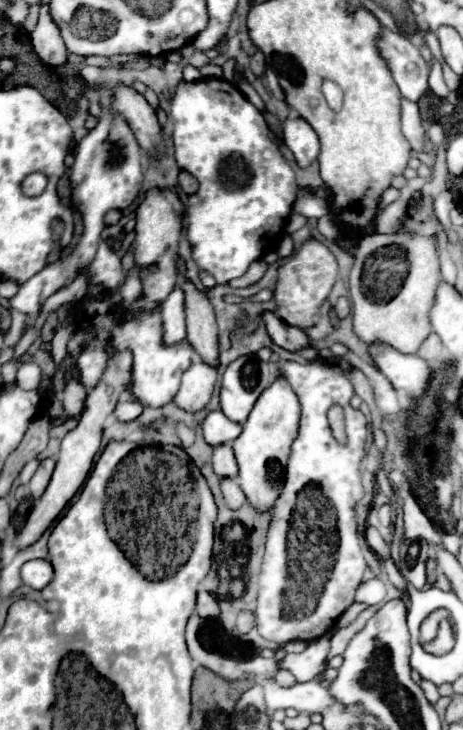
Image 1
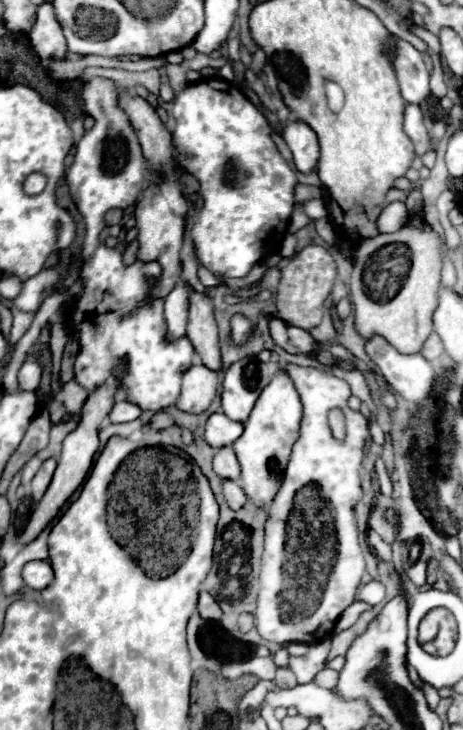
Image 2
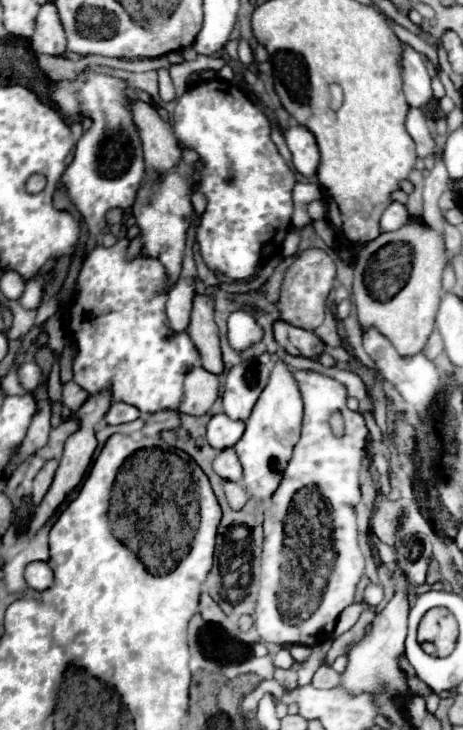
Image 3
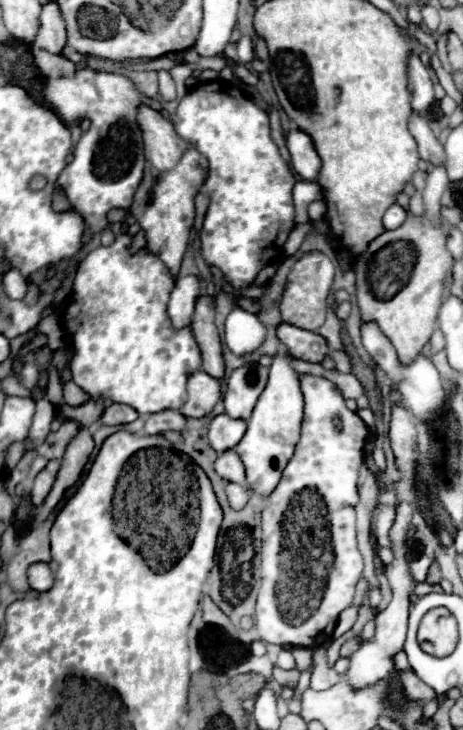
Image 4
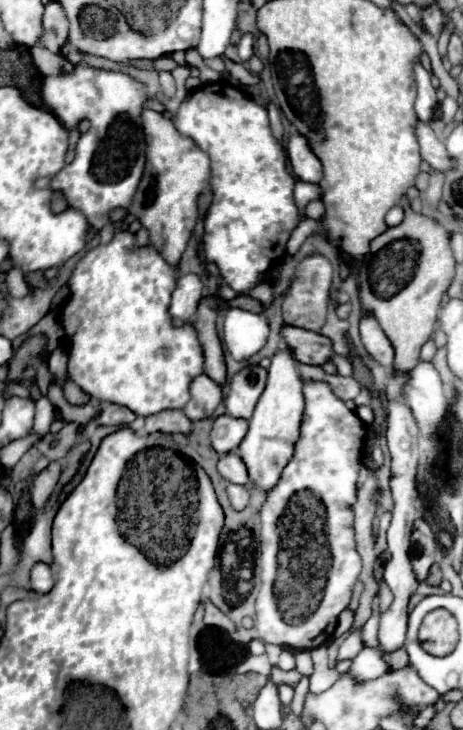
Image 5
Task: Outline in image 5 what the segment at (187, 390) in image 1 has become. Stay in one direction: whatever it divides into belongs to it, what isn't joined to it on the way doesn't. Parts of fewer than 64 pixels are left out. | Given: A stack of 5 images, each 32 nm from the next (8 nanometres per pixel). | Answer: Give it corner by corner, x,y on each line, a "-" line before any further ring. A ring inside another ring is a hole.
200,374
190,384
190,400
182,408
182,412
190,420
202,420
202,418
212,416
212,412
216,410
220,400
222,400
220,386
212,378
208,378
206,374

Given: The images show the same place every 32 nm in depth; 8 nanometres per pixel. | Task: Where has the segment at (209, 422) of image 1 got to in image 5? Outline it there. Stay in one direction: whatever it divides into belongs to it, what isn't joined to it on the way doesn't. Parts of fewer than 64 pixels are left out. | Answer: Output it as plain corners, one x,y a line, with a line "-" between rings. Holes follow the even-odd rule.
222,414
214,420
212,430
210,430
210,440
212,448
216,448
218,454
226,454
238,448
242,438
248,432
248,422
240,418
232,418
228,414

